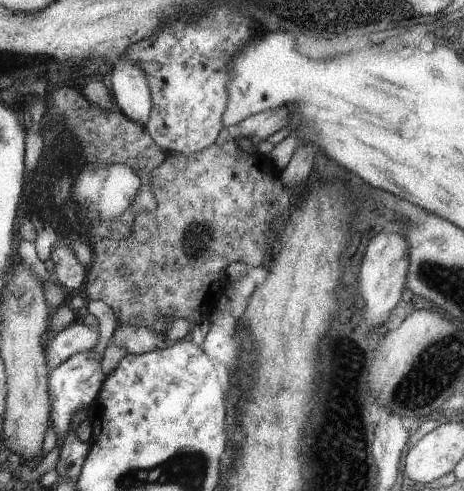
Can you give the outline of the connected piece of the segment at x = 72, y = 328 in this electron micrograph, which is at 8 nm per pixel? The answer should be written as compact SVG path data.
M81 321L71 322L63 331L51 334L47 340L49 347L45 347L49 368L60 366L71 355L92 350L98 338L97 327L87 327Z

